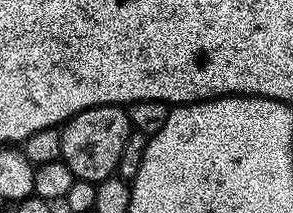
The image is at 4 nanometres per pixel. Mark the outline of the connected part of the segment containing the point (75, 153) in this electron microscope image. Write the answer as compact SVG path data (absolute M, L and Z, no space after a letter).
M99 105L75 113L60 129L60 160L66 163L66 167L70 167L78 181L102 182L116 173L118 163L122 159L122 147L126 147L129 132L127 112L119 105Z

